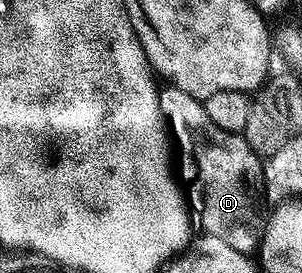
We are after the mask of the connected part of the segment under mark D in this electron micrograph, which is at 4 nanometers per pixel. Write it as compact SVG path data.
M166 84L158 90L158 107L163 118L178 133L178 138L190 149L194 157L194 179L188 186L188 206L193 217L203 227L205 233L218 236L232 248L242 254L249 255L257 251L260 245L260 218L258 222L258 196L260 200L260 175L263 163L257 154L245 142L241 133L230 133L213 125L206 115L205 105L199 99L188 96L188 92L180 92L180 88Z

